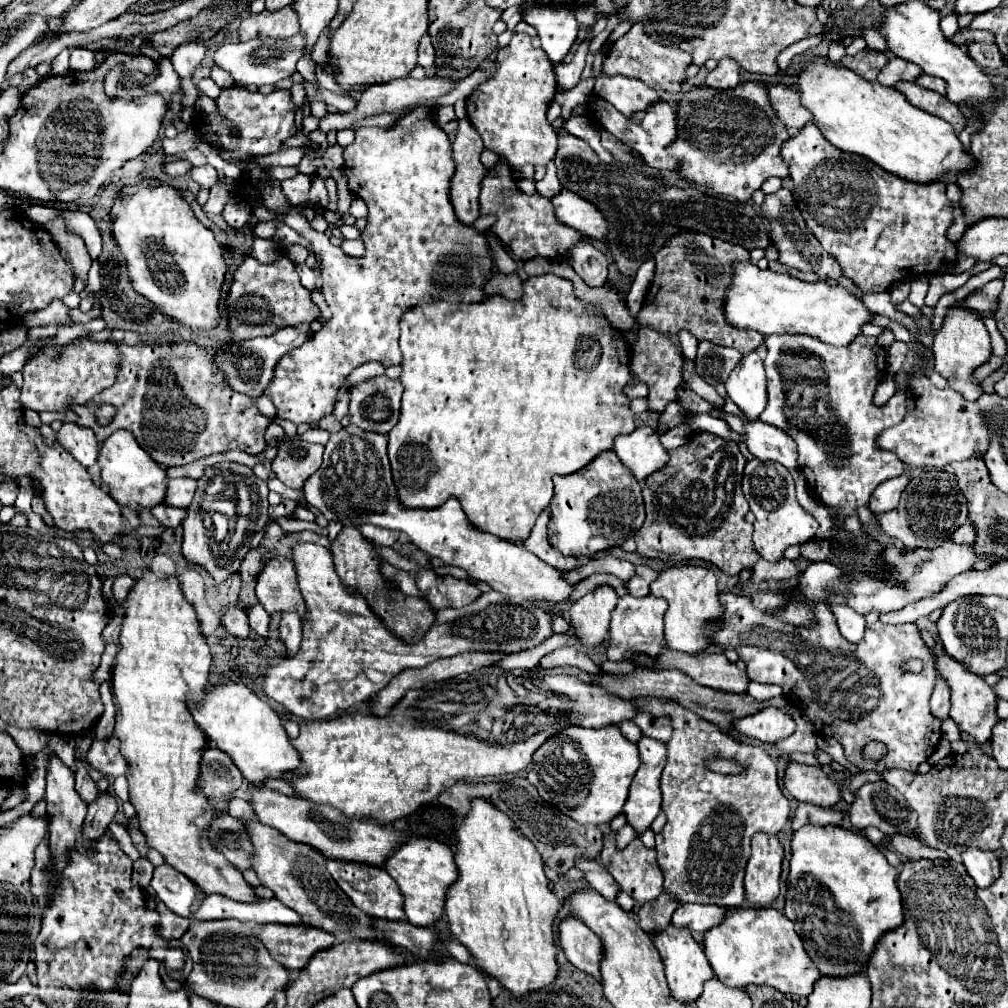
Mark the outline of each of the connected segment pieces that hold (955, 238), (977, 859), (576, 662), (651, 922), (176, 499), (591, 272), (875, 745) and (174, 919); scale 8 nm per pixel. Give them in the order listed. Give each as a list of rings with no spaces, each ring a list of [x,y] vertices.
[[[959,212],[955,218],[953,218],[953,224],[951,224],[951,230],[947,230],[947,238],[949,242],[957,244],[961,238],[963,238],[963,232],[965,232],[965,218],[963,218],[963,212]]]
[[[967,848],[963,854],[963,864],[969,872],[969,876],[975,880],[979,888],[991,886],[999,878],[999,858],[993,850],[979,850],[979,848]]]
[[[561,646],[561,648],[557,648],[555,652],[545,654],[545,656],[541,658],[541,664],[539,664],[539,666],[541,666],[541,668],[577,666],[577,668],[589,672],[589,674],[599,674],[599,672],[601,672],[601,668],[599,668],[597,664],[593,664],[593,660],[591,660],[585,652],[581,652],[581,650],[573,648],[573,646]]]
[[[659,894],[657,900],[653,900],[651,904],[645,904],[639,908],[639,926],[653,936],[655,932],[663,932],[669,922],[671,922],[671,914],[675,912],[675,908],[679,906],[679,902],[669,896],[669,894]]]
[[[173,478],[173,480],[169,480],[165,504],[177,506],[177,508],[187,508],[193,500],[195,488],[197,488],[197,480],[193,480],[193,478]]]
[[[587,238],[571,250],[567,262],[587,286],[603,286],[607,282],[607,258]]]
[[[870,741],[865,747],[863,751],[863,755],[865,759],[877,762],[877,760],[880,760],[882,756],[886,754],[886,752],[887,752],[887,749],[885,748],[884,744],[881,744],[880,742]]]
[[[157,902],[157,912],[161,918],[165,918],[159,928],[159,936],[163,936],[165,940],[181,938],[183,936],[183,918],[175,916],[165,904],[159,904],[159,902]]]

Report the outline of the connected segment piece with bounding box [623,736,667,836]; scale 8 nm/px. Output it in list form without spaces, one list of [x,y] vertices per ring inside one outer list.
[[[643,736],[637,746],[641,766],[633,778],[627,804],[623,806],[623,814],[627,818],[627,824],[631,824],[635,834],[639,836],[649,828],[649,824],[657,818],[661,810],[659,778],[665,766],[667,748],[663,742],[649,736]]]

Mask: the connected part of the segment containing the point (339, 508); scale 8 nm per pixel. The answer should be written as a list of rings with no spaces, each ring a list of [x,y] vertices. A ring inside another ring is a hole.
[[[355,424],[331,434],[325,444],[323,464],[307,478],[303,492],[307,504],[317,508],[327,520],[337,520],[343,526],[361,526],[371,522],[381,528],[405,532],[409,540],[431,558],[441,558],[449,566],[459,566],[471,578],[481,580],[507,596],[561,604],[569,600],[573,592],[573,586],[563,578],[563,572],[545,564],[521,544],[513,544],[473,528],[457,498],[449,498],[443,506],[433,510],[403,508],[397,500],[391,478],[385,434],[363,432],[361,428],[355,428]]]

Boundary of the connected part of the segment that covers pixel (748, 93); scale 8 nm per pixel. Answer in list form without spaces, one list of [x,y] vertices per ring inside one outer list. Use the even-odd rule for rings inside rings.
[[[759,82],[739,84],[723,92],[705,86],[693,88],[677,108],[677,130],[679,136],[671,144],[669,154],[683,160],[679,174],[687,182],[747,202],[765,180],[773,176],[789,178],[789,168],[781,158],[781,146],[791,136],[771,112],[767,86]]]

